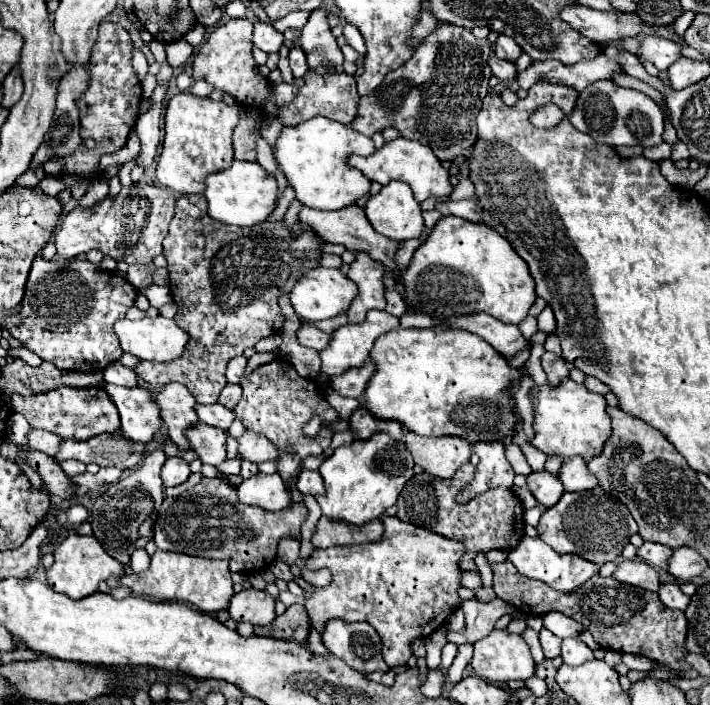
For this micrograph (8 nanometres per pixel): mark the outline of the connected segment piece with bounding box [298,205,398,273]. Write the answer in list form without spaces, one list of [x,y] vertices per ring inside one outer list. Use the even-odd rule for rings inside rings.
[[[302,205],[298,219],[300,219],[300,223],[312,227],[324,241],[342,243],[350,251],[368,251],[372,259],[386,265],[386,273],[394,271],[394,255],[396,255],[398,243],[392,239],[386,239],[384,235],[378,235],[374,231],[374,227],[370,225],[370,221],[366,219],[366,213],[362,207],[350,205],[350,207],[342,207],[338,211],[318,211],[318,209],[310,209],[310,207]]]

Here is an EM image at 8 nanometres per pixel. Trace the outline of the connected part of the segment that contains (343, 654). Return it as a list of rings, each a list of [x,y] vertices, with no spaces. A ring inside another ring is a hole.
[[[332,619],[322,633],[322,641],[332,655],[340,657],[362,675],[390,671],[382,659],[380,635],[368,623],[344,623],[340,619]]]

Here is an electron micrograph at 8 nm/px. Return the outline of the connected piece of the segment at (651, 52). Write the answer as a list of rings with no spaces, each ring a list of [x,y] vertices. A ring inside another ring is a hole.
[[[648,35],[642,41],[642,47],[636,55],[652,61],[660,71],[666,71],[666,67],[670,67],[672,63],[682,59],[682,49],[684,47],[686,47],[684,43],[662,39],[662,37],[656,37],[656,35]]]

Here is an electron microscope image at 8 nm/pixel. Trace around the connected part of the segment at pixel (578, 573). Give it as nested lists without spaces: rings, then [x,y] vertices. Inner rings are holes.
[[[522,537],[518,547],[508,553],[508,561],[522,575],[526,575],[530,579],[542,579],[546,585],[550,585],[550,587],[554,587],[556,591],[562,591],[562,593],[574,591],[578,585],[586,583],[586,579],[592,579],[598,573],[598,565],[594,565],[594,563],[590,563],[590,561],[578,557],[578,555],[558,555],[544,541],[532,539],[532,537]]]

